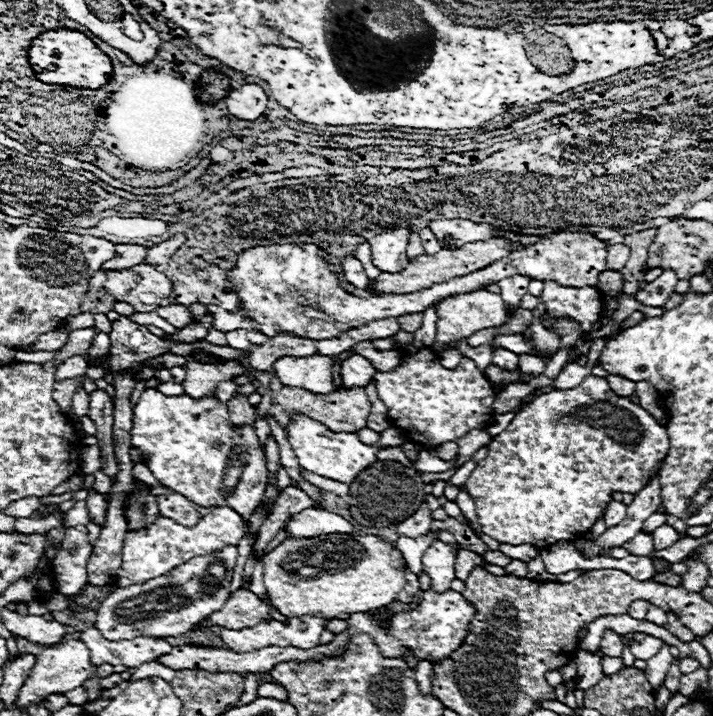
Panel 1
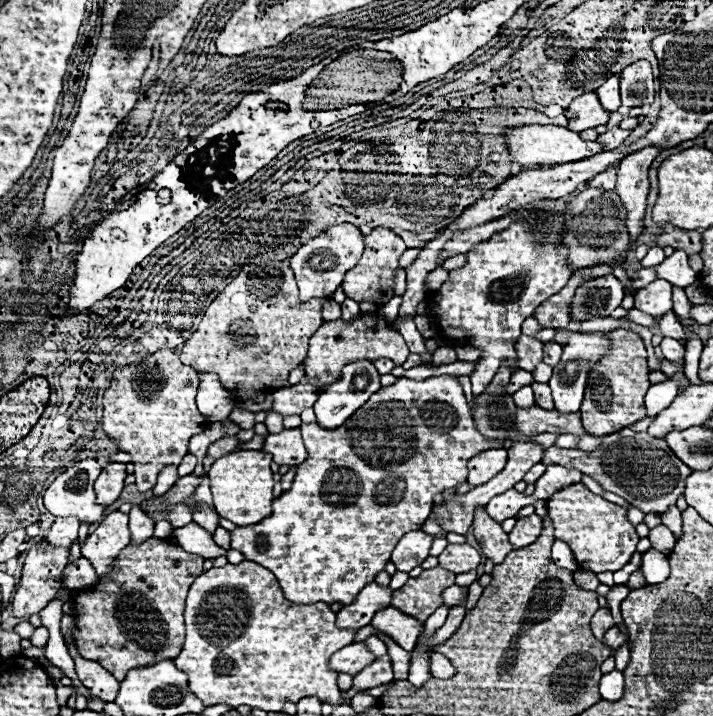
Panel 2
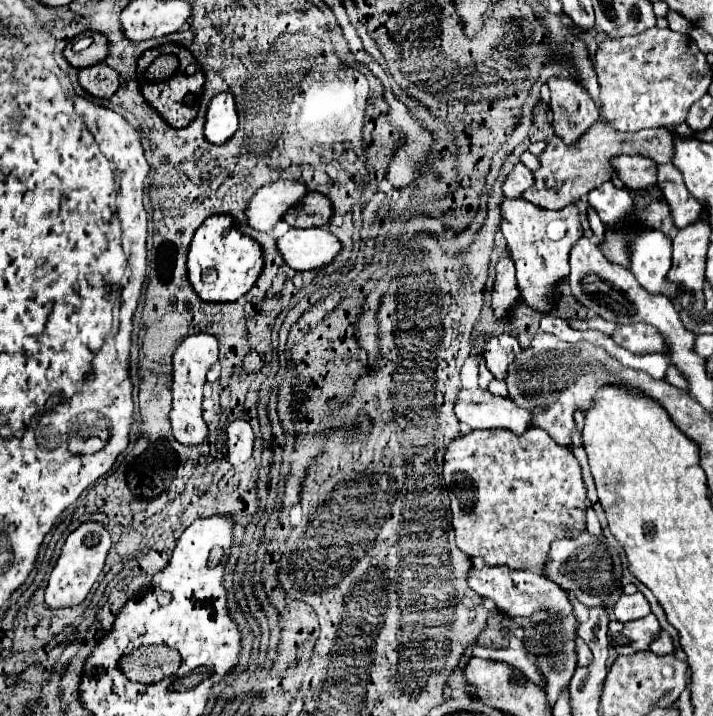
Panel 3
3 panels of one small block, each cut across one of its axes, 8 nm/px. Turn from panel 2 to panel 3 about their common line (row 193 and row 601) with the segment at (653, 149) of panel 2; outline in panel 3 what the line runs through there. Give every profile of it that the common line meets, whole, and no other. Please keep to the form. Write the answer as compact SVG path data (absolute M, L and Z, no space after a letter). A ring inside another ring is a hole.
M636 592L636 594L622 594L620 600L616 602L614 606L614 618L620 620L620 622L628 622L628 620L636 620L636 618L642 618L650 614L650 604L648 600L644 598L642 592Z

